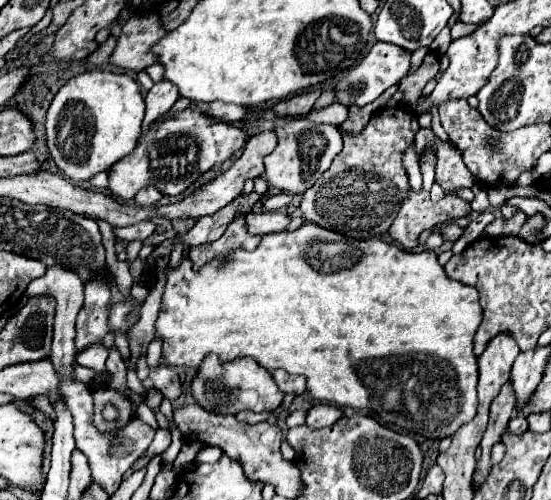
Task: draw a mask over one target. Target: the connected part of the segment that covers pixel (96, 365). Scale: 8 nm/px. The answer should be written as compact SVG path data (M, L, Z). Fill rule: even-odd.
M91 348L91 350L77 354L77 364L93 370L95 372L95 384L101 384L101 376L107 372L107 368L105 368L107 356L109 356L109 352L105 348Z

